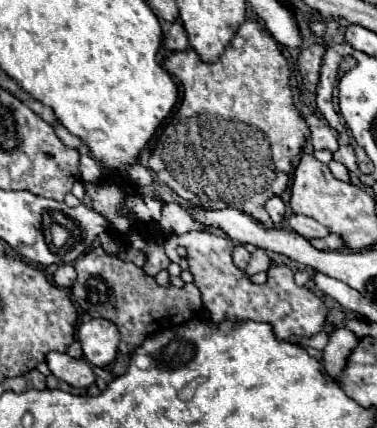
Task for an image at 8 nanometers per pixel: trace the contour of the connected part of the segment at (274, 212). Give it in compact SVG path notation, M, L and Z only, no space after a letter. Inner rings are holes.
M272 197L268 203L266 203L266 211L270 215L270 219L274 221L274 225L282 225L284 219L286 219L286 207L282 203L280 197Z

